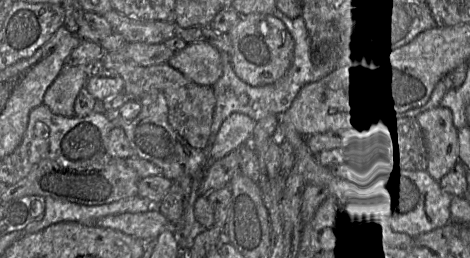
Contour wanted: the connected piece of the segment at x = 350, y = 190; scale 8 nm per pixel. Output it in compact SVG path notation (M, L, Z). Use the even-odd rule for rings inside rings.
M280 121L279 124L281 134L295 148L294 170L303 170L309 184L326 185L335 196L349 199L365 223L415 237L451 222L450 204L453 195L445 192L427 170L394 170L369 184L341 179L311 151L308 145L310 135L301 134L284 122Z

